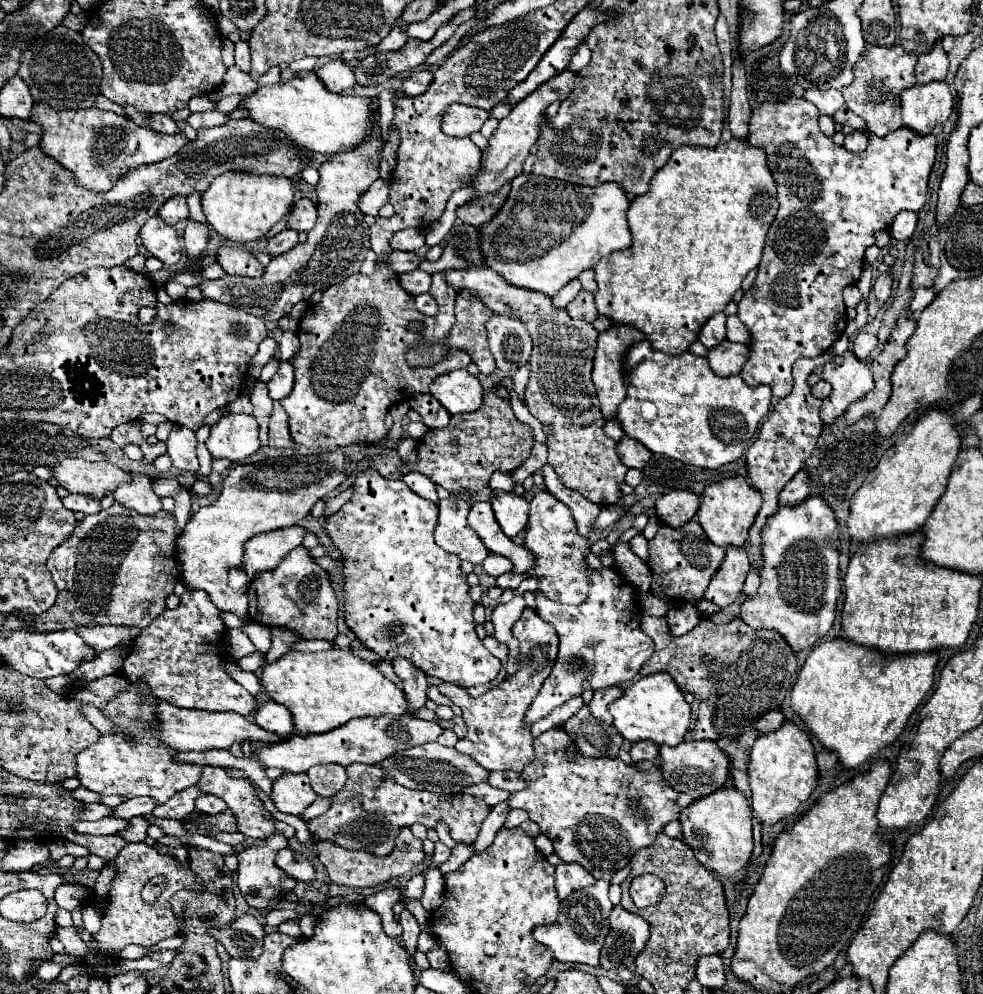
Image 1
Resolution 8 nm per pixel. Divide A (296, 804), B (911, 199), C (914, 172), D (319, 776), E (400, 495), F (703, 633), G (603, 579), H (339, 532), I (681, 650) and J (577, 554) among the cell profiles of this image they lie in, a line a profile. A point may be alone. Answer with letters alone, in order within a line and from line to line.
A
B C
D
E H
F I
G
J

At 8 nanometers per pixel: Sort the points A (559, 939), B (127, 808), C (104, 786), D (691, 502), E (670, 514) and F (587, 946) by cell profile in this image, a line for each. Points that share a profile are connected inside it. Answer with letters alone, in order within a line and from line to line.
A F
B
C
D E

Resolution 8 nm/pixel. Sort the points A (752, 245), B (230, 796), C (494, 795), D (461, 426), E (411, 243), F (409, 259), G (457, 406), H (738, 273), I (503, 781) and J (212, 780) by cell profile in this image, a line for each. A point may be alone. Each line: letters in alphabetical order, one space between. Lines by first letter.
A H
B J
C
D
E
F
G
I

